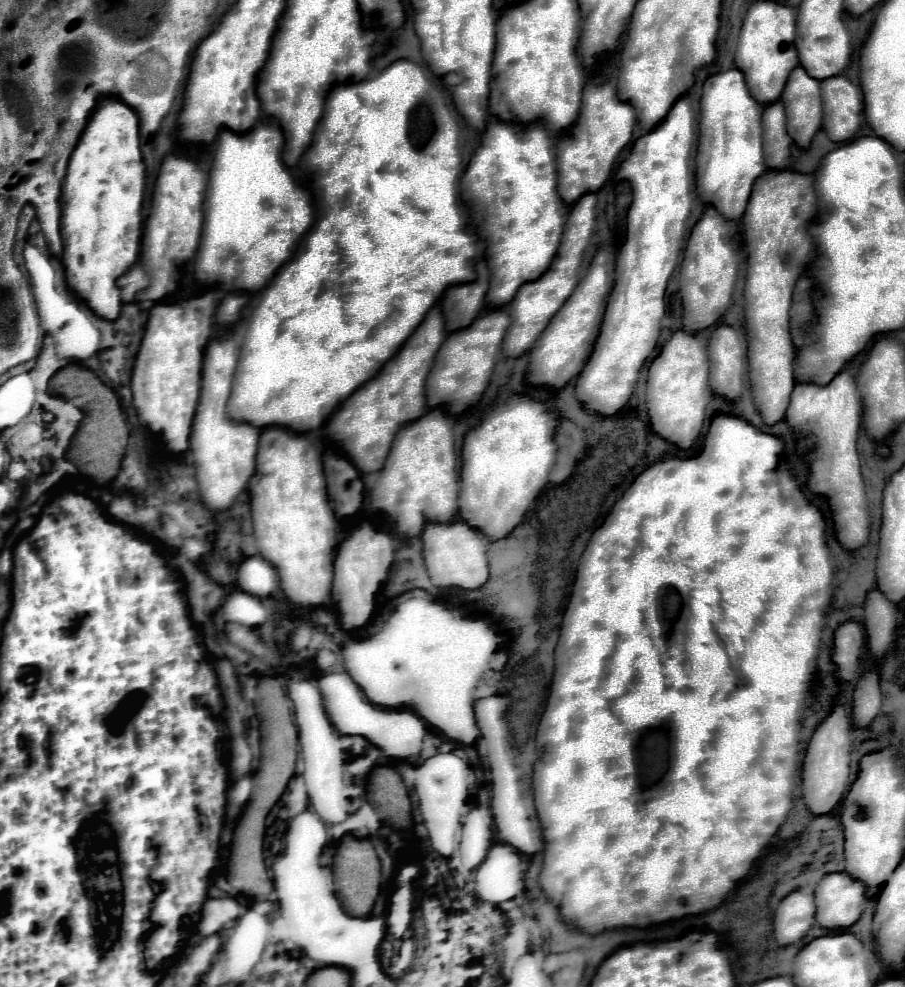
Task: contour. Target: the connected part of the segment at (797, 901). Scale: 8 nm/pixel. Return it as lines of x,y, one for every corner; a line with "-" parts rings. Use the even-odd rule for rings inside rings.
796,889
788,893
776,911
774,937
778,945
792,945
814,925
814,893
812,889

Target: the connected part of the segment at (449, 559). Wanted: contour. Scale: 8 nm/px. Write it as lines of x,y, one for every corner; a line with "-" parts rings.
454,519
450,523
426,523
420,535
422,555
426,561
428,575
434,585
448,587
456,585
462,589
478,589
488,579
488,559
486,549
490,539
486,533
470,527
462,519

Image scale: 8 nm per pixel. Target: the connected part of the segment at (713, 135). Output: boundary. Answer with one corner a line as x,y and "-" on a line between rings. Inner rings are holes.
732,67
704,81
700,99
700,143
696,155
700,199
714,205
726,219
738,221
746,209
754,177
766,171
762,153
762,105
750,95
744,75

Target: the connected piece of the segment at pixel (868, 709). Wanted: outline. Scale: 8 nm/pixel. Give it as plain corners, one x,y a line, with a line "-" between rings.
868,671
862,675
854,691
854,707
852,707
854,725
856,727
870,725
872,719
880,713
880,703
882,703
882,693
878,687
878,673

